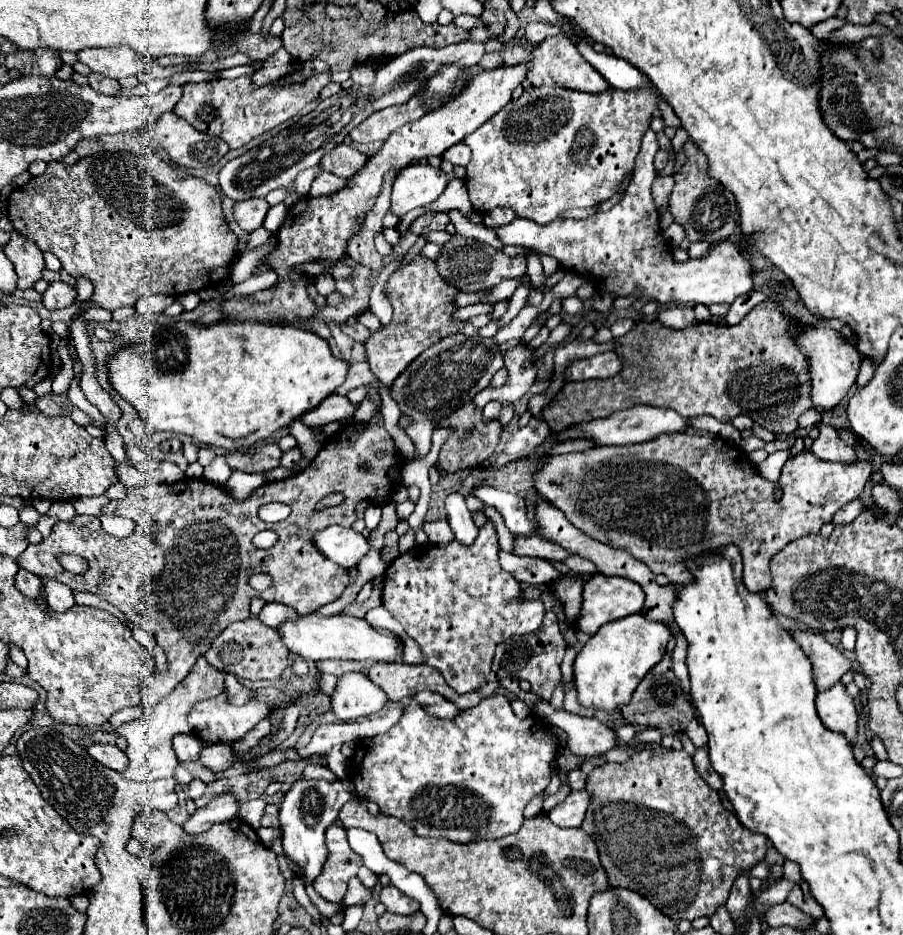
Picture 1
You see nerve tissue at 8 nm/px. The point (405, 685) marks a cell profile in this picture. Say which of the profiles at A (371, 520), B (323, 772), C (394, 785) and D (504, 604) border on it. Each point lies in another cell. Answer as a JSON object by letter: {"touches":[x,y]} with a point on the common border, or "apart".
{"A":"apart","B":"apart","C":{"touches":[472,706]},"D":{"touches":[447,682]}}

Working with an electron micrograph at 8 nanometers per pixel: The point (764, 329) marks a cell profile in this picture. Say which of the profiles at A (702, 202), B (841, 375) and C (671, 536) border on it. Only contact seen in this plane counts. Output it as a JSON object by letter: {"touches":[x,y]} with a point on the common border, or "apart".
{"A":"apart","B":{"touches":[804,357]},"C":{"touches":[722,438]}}

